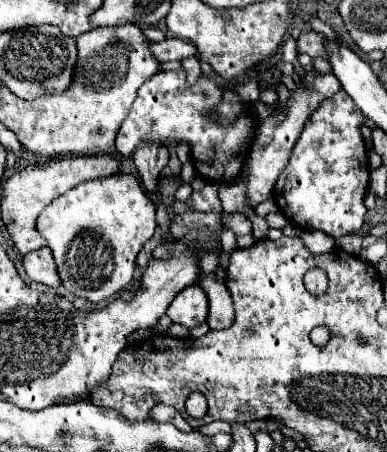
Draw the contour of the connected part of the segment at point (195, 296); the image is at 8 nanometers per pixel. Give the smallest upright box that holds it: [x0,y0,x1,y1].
[167,285,209,329]

